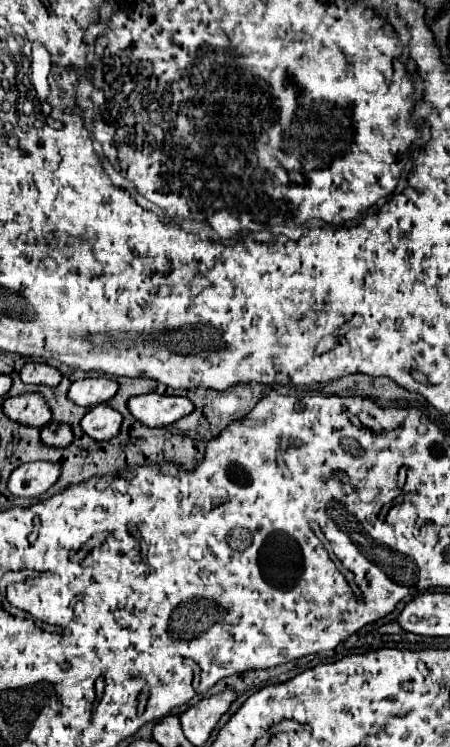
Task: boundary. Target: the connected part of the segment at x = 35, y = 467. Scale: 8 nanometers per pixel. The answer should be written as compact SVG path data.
M49 461L25 463L11 473L7 487L15 497L39 497L59 479L59 473L59 465Z

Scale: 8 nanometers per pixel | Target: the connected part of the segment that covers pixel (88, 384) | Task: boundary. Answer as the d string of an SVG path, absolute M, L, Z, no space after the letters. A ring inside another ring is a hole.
M99 377L99 379L79 379L69 389L69 401L81 407L95 407L109 401L119 389L117 381Z

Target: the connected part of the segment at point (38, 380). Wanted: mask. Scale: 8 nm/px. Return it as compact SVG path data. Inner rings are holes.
M27 363L19 375L23 383L47 385L47 387L55 387L61 381L61 373L55 367L45 363Z

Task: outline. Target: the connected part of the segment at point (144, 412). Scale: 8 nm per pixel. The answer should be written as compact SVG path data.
M157 393L131 397L127 403L131 415L147 427L165 427L193 411L193 403L187 397L167 397Z

